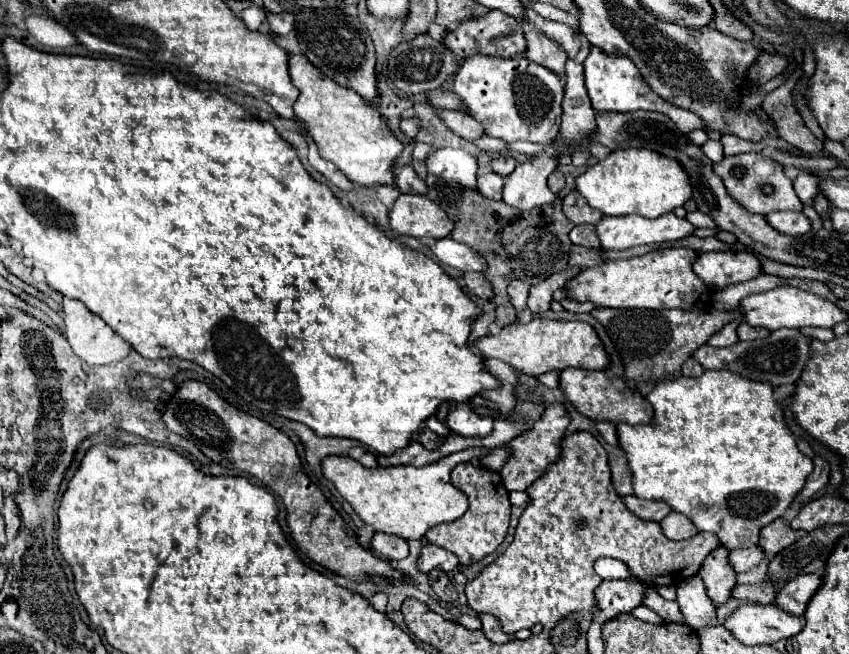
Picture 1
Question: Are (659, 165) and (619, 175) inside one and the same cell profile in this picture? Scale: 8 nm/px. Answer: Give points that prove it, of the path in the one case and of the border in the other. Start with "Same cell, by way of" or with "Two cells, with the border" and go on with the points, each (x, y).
Same cell, by way of (638, 172)

